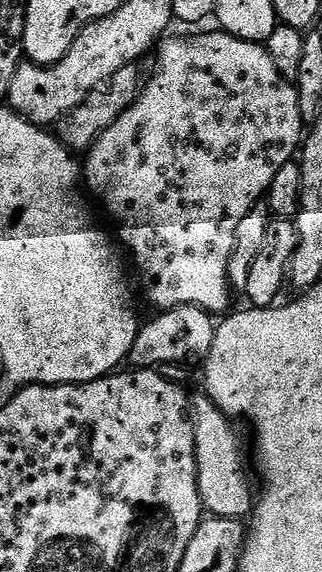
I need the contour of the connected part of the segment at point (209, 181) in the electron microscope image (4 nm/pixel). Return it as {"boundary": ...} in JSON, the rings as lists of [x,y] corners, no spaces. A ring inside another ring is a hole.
{"boundary":[[[213,30],[203,36],[190,36],[187,40],[170,40],[166,38],[157,45],[158,61],[154,64],[154,73],[149,73],[143,83],[136,102],[100,138],[84,156],[84,184],[87,189],[102,192],[102,200],[108,211],[114,215],[114,220],[122,229],[117,239],[130,247],[130,252],[146,267],[146,276],[150,279],[150,300],[158,310],[165,310],[190,305],[202,308],[209,314],[225,313],[231,307],[230,275],[228,268],[232,262],[232,254],[236,246],[236,228],[244,218],[244,214],[252,211],[256,205],[269,193],[270,183],[276,178],[280,166],[291,163],[299,151],[304,139],[304,123],[300,114],[298,89],[289,80],[285,80],[276,70],[276,62],[266,53],[265,47],[252,42],[244,42],[240,38],[230,36],[227,32]]]}

